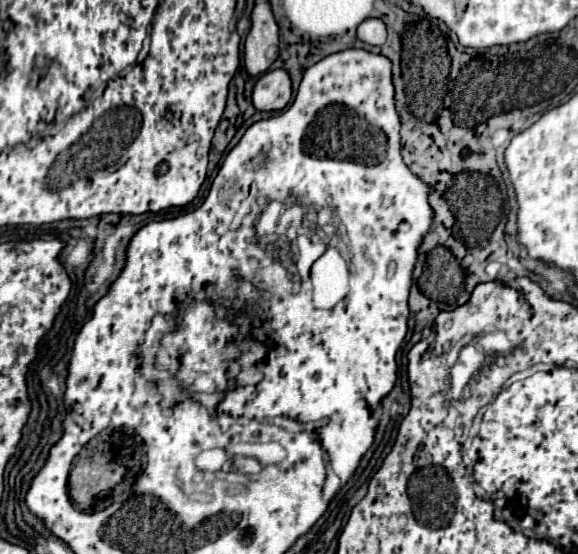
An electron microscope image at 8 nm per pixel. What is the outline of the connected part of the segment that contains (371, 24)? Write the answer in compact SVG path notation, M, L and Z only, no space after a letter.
M366 19L358 25L358 39L368 45L384 45L386 41L386 25L382 19Z

